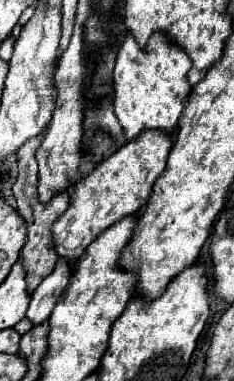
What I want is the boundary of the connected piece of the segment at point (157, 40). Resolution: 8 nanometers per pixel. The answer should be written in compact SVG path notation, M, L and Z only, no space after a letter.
M128 33L120 45L116 69L114 69L114 113L126 131L126 139L134 139L144 129L174 131L184 111L184 101L192 89L188 85L190 57L184 49L178 49L166 33L152 33L146 47L140 47Z

